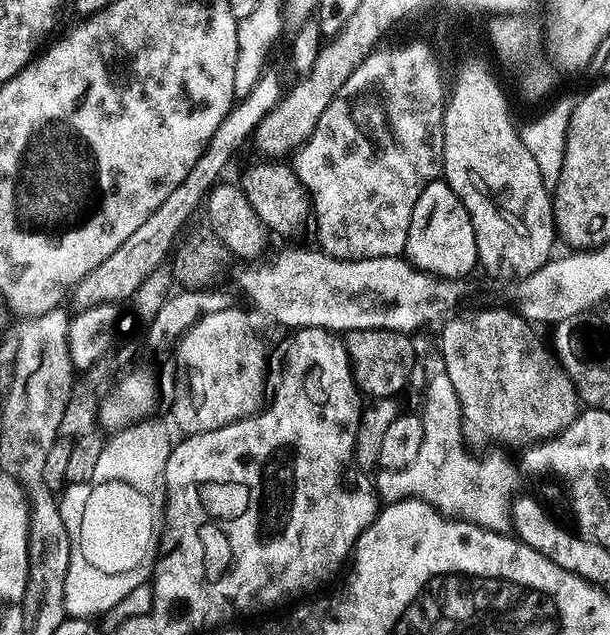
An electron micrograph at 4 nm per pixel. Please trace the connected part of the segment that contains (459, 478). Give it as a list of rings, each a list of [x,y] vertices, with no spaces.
[[[437,373],[426,383],[426,400],[422,403],[422,408],[420,408],[420,414],[422,416],[422,424],[424,425],[424,437],[420,441],[420,453],[416,453],[416,461],[412,461],[412,465],[408,465],[404,469],[399,471],[388,471],[385,469],[379,470],[377,474],[373,476],[372,482],[374,484],[374,490],[381,502],[383,504],[387,503],[399,503],[405,499],[422,499],[423,502],[435,508],[439,511],[441,515],[445,515],[447,519],[458,519],[463,523],[474,523],[478,527],[483,527],[485,531],[500,531],[503,533],[509,532],[511,530],[511,504],[512,504],[512,494],[510,495],[510,490],[514,487],[514,482],[517,481],[518,475],[520,476],[520,471],[517,466],[514,467],[510,464],[509,454],[498,453],[502,455],[486,455],[483,459],[477,459],[474,455],[469,455],[466,452],[467,442],[464,440],[462,434],[462,406],[460,405],[460,397],[456,397],[456,389],[452,389],[452,381],[448,381],[448,377],[444,373]]]

